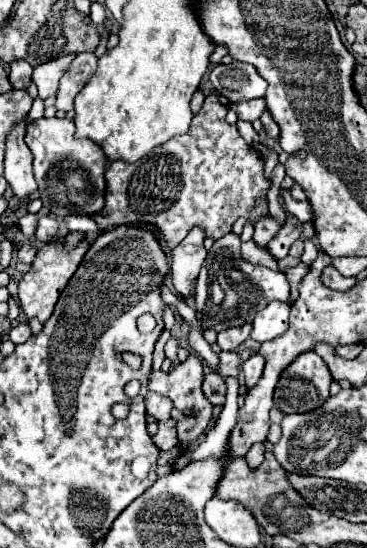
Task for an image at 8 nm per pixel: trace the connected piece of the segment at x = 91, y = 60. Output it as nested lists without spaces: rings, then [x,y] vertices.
[[[93,52],[75,56],[75,60],[69,66],[69,70],[63,74],[59,90],[57,90],[55,108],[59,112],[73,110],[73,98],[81,92],[85,82],[89,82],[89,78],[93,76],[95,70],[97,70],[97,56]]]

